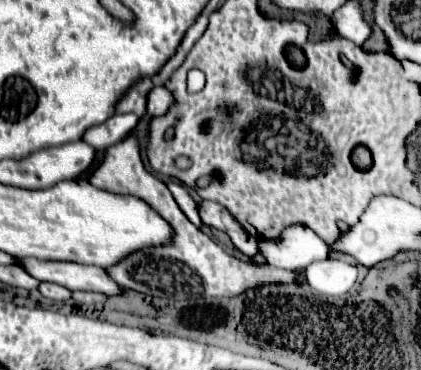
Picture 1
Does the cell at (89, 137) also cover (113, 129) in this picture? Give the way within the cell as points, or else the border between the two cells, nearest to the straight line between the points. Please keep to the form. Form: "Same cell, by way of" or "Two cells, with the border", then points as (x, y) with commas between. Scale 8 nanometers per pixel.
Same cell, by way of (113, 138)

